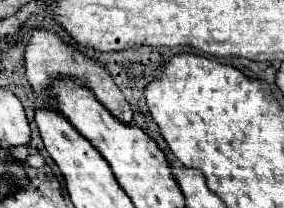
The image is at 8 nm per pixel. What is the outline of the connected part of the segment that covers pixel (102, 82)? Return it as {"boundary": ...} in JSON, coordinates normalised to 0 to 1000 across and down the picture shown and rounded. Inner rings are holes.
{"boundary":[[[123,139],[102,207],[88,216],[88,361],[109,399],[109,418],[123,428],[130,457],[151,466],[151,486],[165,495],[165,418],[173,418],[173,389],[194,370],[194,361],[243,361],[243,370],[264,370],[278,399],[292,399],[299,418],[313,418],[335,466],[433,591],[461,591],[461,563],[468,563],[468,534],[447,495],[447,476],[433,466],[433,447],[419,438],[419,418],[405,409],[398,370],[384,361],[384,341],[349,313],[342,293],[327,293],[320,274],[278,255],[271,236],[257,236],[243,207],[229,207],[194,149],[180,139]]]}

